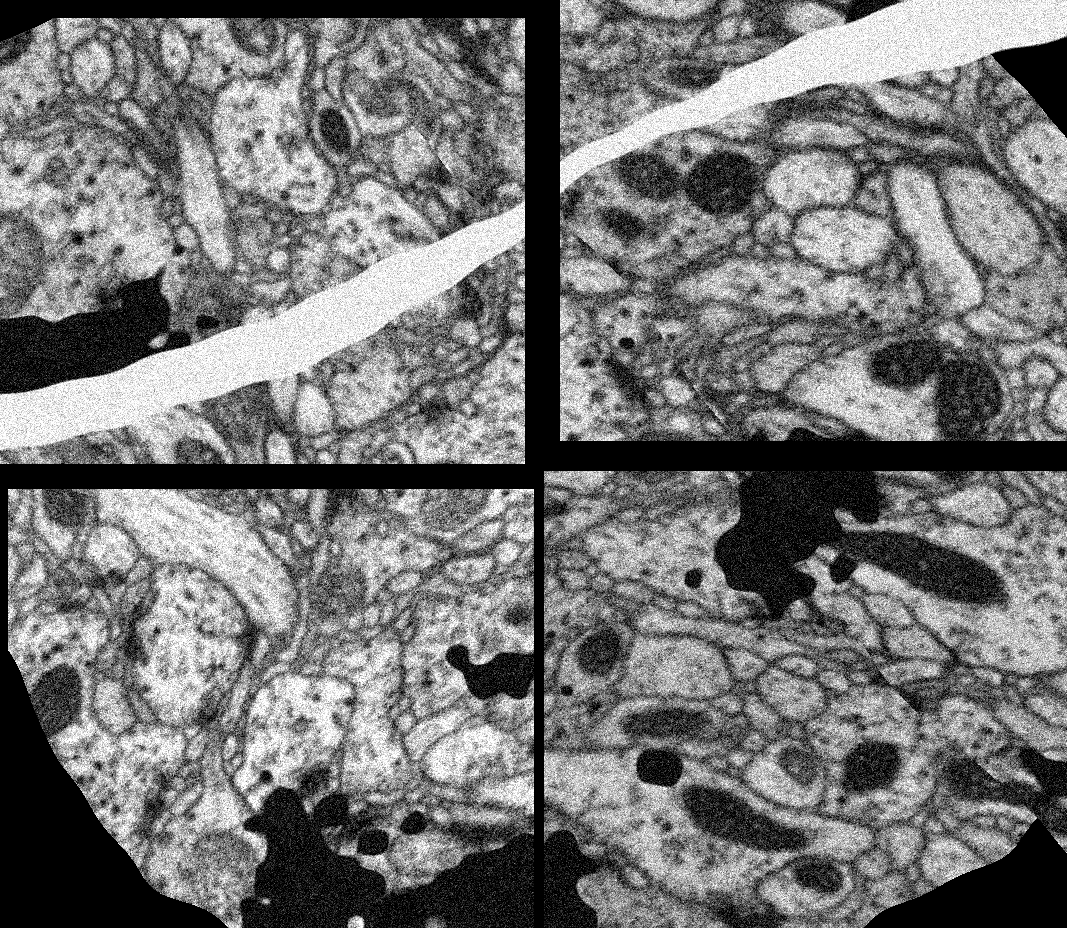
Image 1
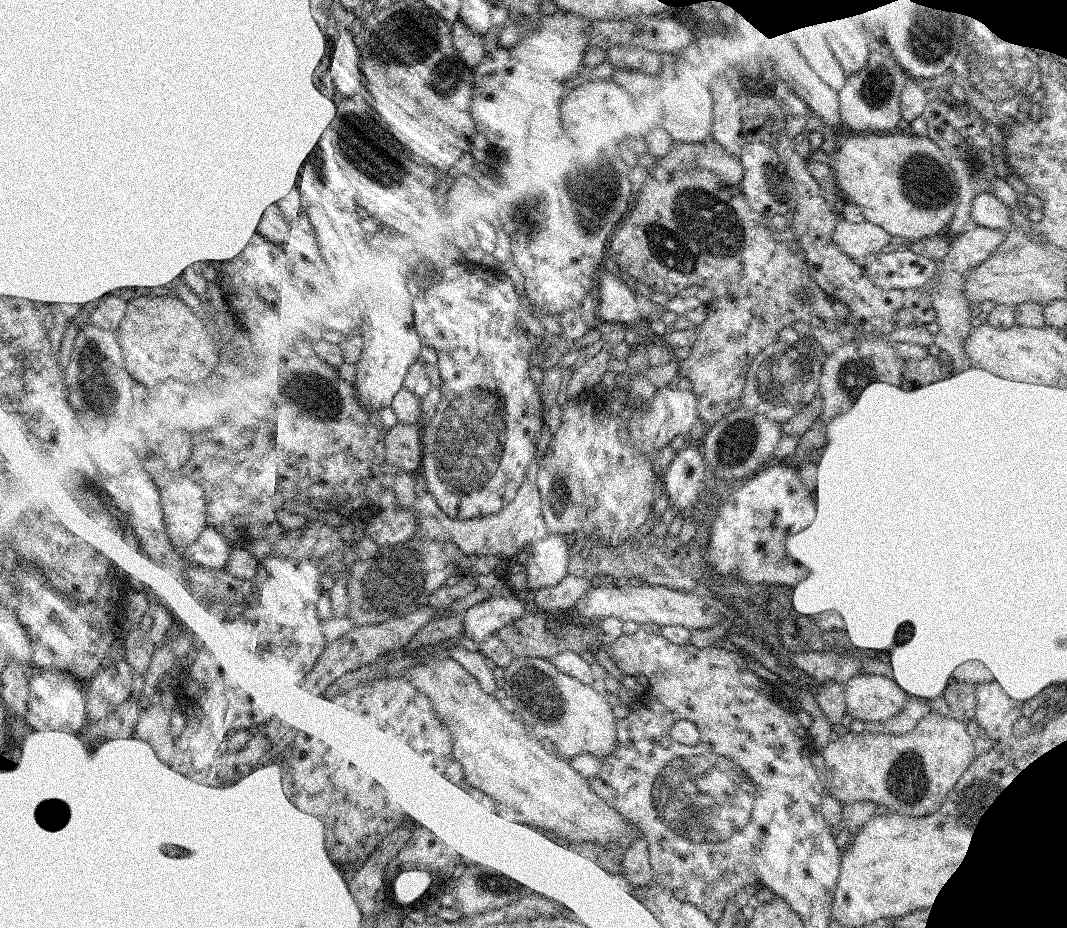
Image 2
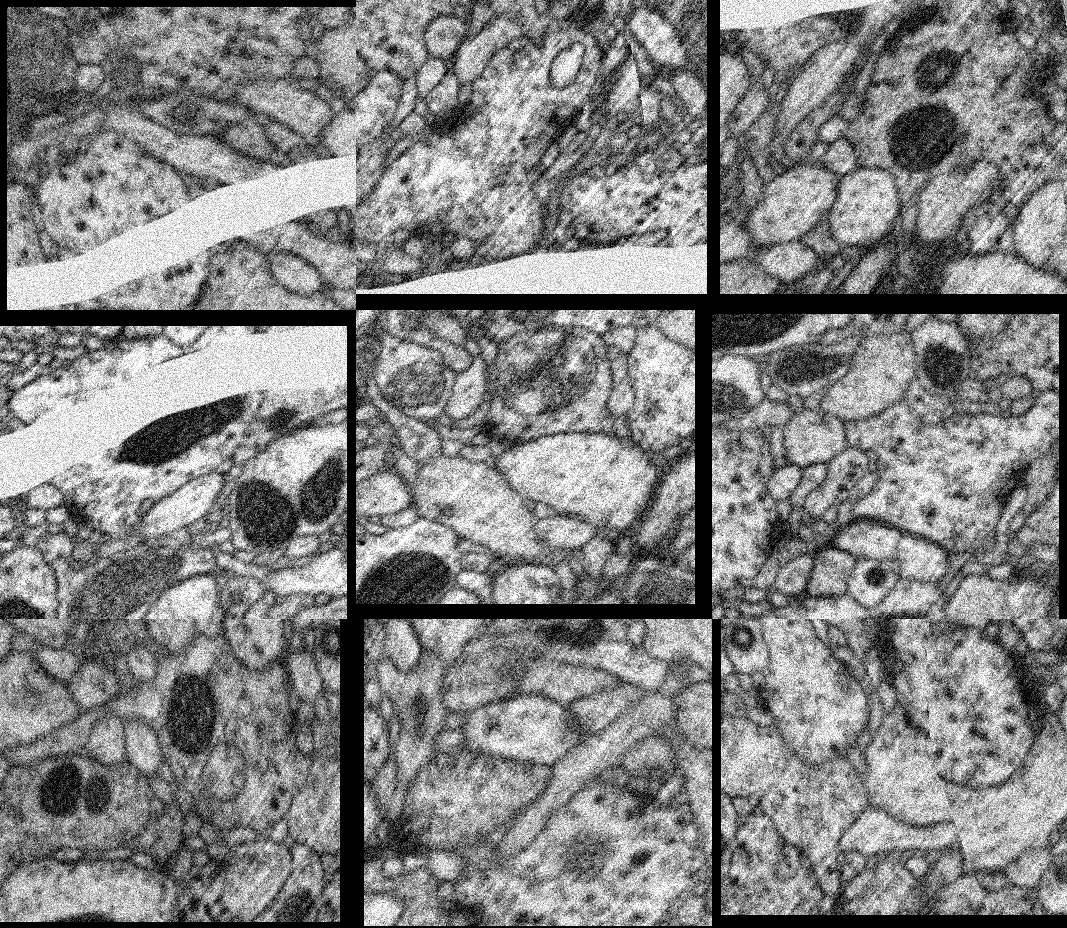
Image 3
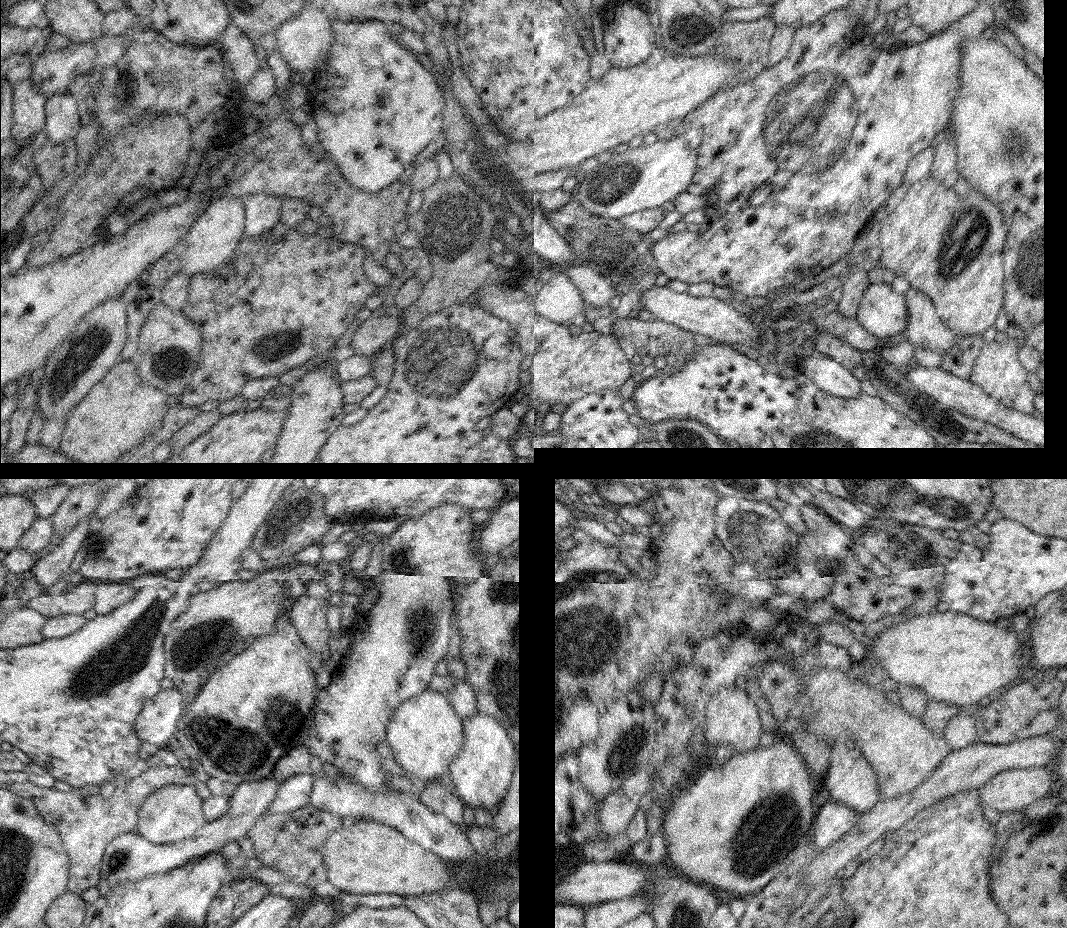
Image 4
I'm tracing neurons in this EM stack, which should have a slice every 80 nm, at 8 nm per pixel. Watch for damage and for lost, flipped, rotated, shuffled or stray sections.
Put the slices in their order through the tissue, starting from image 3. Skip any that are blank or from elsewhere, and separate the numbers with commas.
3, 1, 4, 2

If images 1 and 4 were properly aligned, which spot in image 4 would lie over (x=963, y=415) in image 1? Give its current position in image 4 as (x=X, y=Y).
(x=216, y=733)

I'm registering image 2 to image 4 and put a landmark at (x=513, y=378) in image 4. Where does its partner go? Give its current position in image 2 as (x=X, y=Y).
(x=537, y=451)

